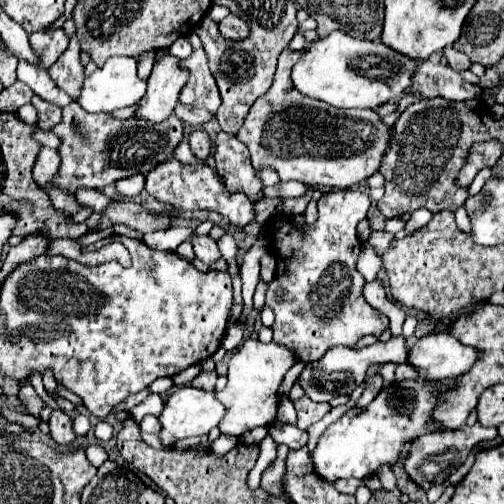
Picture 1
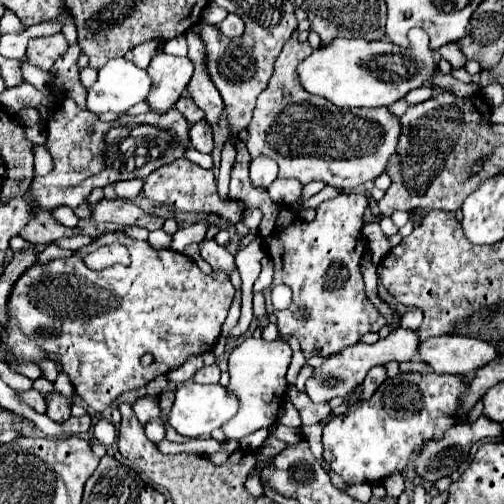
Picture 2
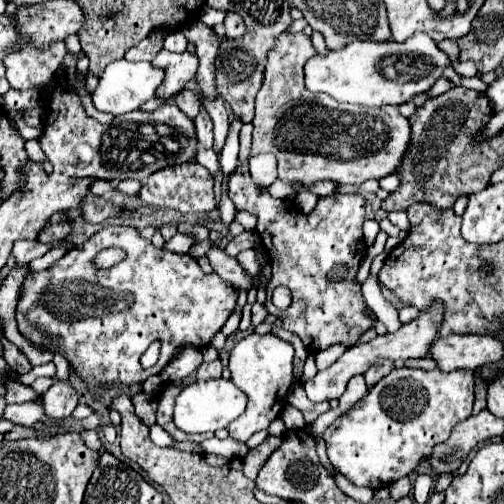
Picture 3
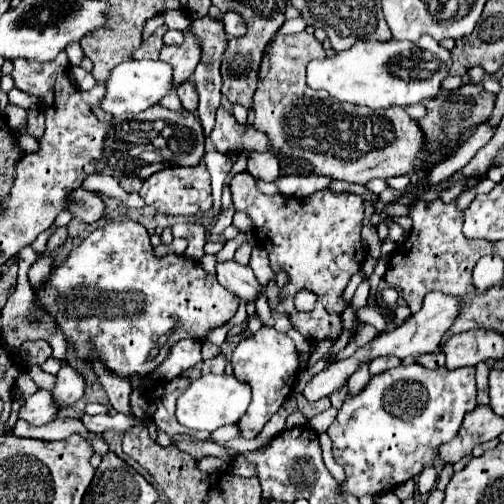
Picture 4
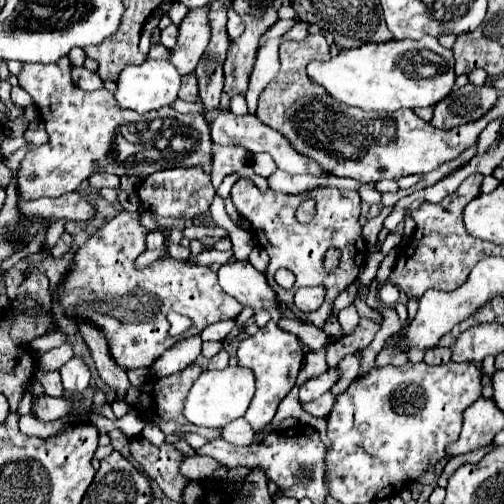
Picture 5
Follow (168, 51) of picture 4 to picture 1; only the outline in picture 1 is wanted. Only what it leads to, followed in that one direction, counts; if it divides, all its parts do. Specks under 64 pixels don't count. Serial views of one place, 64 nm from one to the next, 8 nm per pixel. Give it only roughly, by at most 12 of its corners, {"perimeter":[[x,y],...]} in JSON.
{"perimeter":[[164,54],[154,64],[134,118],[164,122],[188,72]]}

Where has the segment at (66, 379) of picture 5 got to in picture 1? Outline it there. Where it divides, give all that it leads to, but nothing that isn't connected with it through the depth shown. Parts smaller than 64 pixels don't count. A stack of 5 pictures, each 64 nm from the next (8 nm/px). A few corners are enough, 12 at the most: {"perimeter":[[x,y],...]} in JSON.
{"perimeter":[[54,410],[48,426],[58,446],[72,446],[76,434],[66,412]]}

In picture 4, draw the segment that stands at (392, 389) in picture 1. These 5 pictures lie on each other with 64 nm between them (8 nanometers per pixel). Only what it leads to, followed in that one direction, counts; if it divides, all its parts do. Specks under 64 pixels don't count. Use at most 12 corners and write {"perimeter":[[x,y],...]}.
{"perimeter":[[396,366],[328,428],[344,494],[384,494],[476,408],[474,368]]}

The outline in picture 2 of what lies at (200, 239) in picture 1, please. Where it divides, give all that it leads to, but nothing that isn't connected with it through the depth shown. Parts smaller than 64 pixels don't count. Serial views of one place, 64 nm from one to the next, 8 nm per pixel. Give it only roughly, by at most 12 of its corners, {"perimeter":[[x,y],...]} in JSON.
{"perimeter":[[214,240],[200,242],[200,256],[226,274],[234,268],[234,256]]}

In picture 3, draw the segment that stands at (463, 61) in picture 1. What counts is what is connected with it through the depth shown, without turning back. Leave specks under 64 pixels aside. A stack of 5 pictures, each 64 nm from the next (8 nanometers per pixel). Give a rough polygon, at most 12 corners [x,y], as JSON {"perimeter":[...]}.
{"perimeter":[[444,40],[438,48],[450,58],[458,62],[458,44]]}

